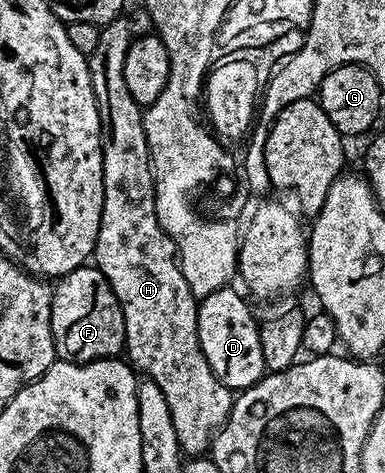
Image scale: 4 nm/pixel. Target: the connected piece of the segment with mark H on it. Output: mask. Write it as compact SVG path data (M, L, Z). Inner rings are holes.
M126 16L102 26L97 47L89 55L91 86L99 108L99 132L103 134L103 206L101 223L95 240L93 264L101 270L113 287L113 295L121 302L125 319L125 357L140 374L161 387L165 403L169 403L169 415L173 415L173 428L177 430L177 443L184 454L203 455L211 448L211 438L231 414L232 390L227 389L213 375L197 335L197 298L189 291L189 283L183 274L183 266L177 256L171 236L161 227L155 214L155 176L151 170L151 152L145 139L143 109L129 95L125 83L125 51L133 40L131 25Z

